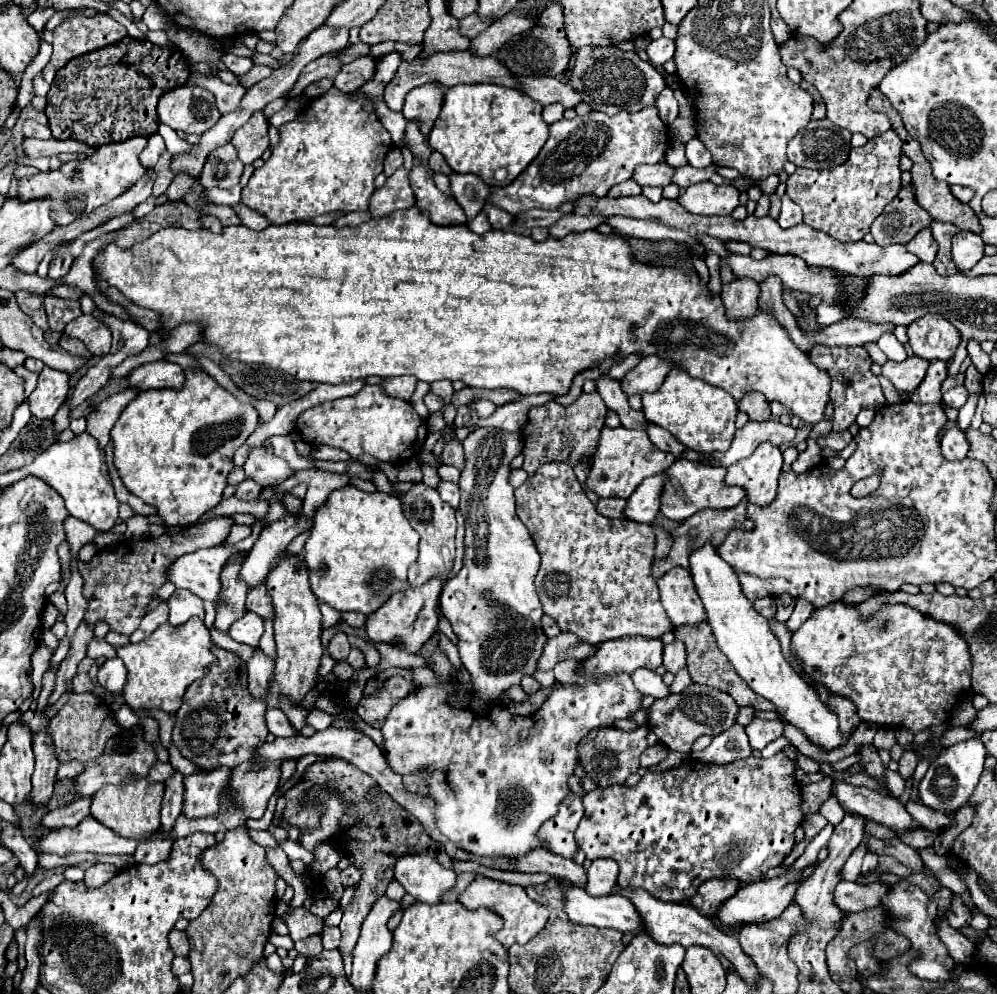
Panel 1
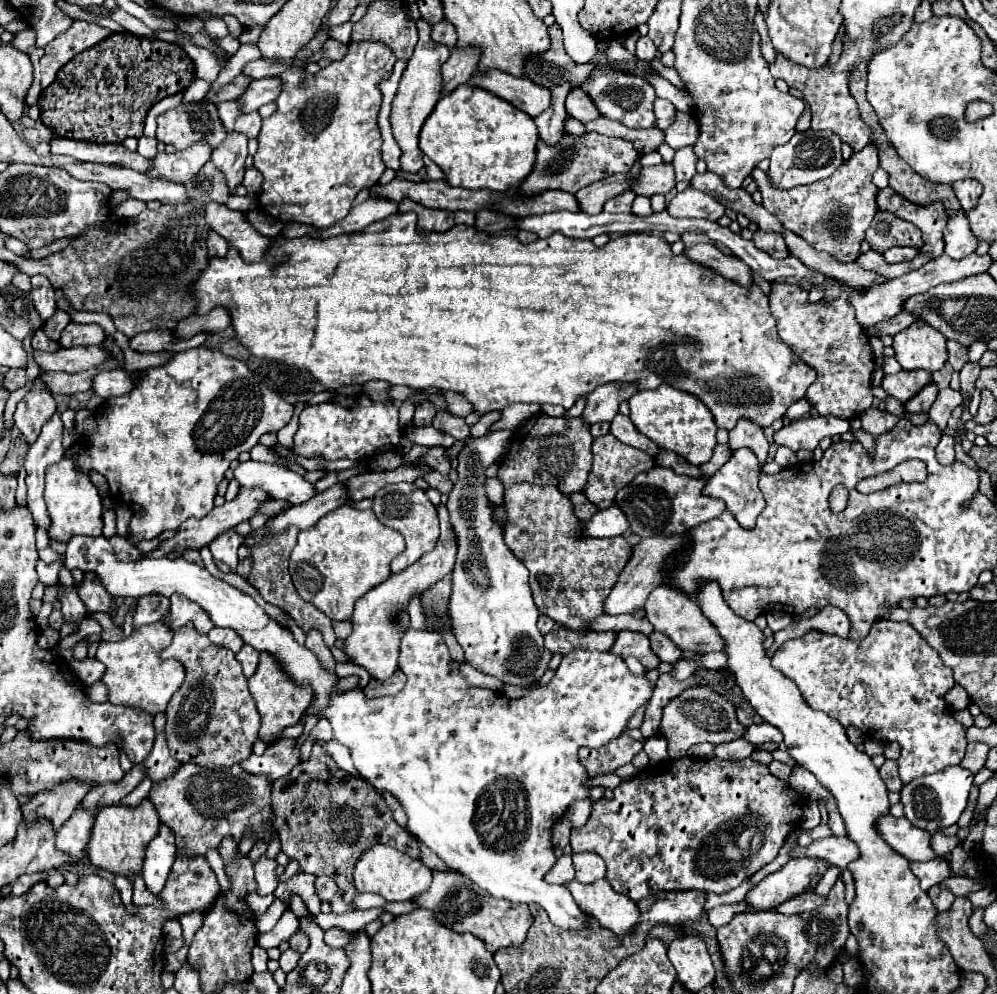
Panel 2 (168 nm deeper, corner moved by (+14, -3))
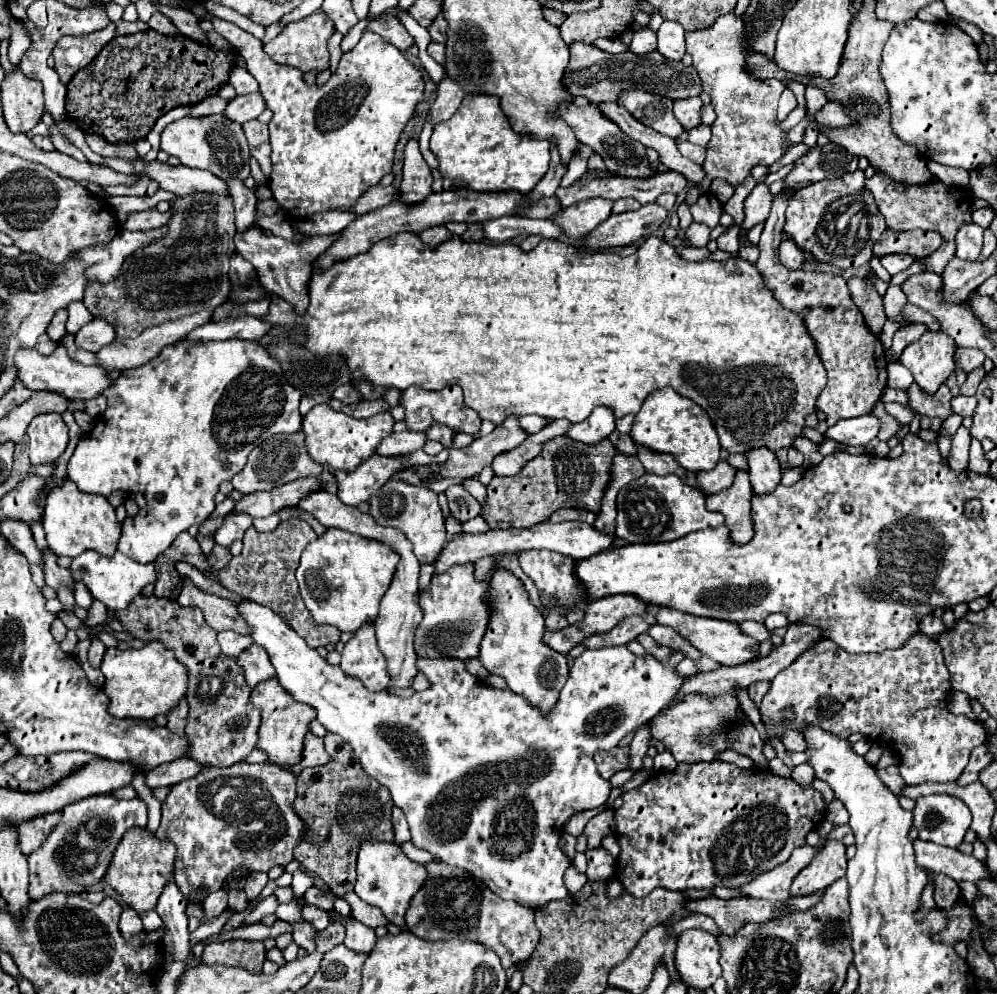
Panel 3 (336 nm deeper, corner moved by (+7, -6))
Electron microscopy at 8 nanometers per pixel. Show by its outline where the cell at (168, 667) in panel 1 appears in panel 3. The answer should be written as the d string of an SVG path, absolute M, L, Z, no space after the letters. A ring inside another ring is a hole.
M159 640L147 642L137 650L109 648L103 656L101 672L105 674L105 694L109 696L109 714L115 718L139 718L153 720L157 714L167 714L173 704L185 696L187 690L187 668L177 662L171 650Z

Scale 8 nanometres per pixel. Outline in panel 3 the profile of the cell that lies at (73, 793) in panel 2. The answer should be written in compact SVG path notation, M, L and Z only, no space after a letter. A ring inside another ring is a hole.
M51 812L49 816L37 816L37 820L23 820L17 830L19 830L19 842L21 850L25 854L31 854L37 850L49 836L49 832L61 822L61 812Z

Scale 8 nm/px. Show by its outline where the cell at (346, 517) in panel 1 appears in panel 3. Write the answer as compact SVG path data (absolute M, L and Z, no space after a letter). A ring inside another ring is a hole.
M327 528L325 534L313 540L313 544L307 544L305 552L301 554L301 562L297 568L299 592L317 624L331 624L337 626L341 632L355 632L367 620L377 618L379 602L391 584L397 562L399 562L397 552L393 552L393 548L381 544L379 540L369 540L357 534L349 534L341 528Z

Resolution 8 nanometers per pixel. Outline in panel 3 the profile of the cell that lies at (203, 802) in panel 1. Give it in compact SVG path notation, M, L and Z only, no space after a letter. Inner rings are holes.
M239 762L239 764L233 764L229 768L217 768L217 766L205 766L201 768L201 772L195 776L195 778L189 778L189 780L183 780L183 782L177 782L173 786L169 786L169 796L165 798L165 804L161 808L161 824L157 828L157 838L171 838L175 842L175 848L177 848L177 854L175 854L175 884L181 888L181 892L185 896L189 896L195 888L199 886L207 886L209 892L215 892L223 886L227 874L239 866L245 866L247 870L251 872L269 872L271 866L279 864L279 866L287 866L291 860L293 860L293 848L295 844L299 842L299 836L303 832L303 822L297 818L297 814L293 814L293 804L295 800L295 776L291 772L287 772L285 768L277 768L275 764L249 764L249 762Z

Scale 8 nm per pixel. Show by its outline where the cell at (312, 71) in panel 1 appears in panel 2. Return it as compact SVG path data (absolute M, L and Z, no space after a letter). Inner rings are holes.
M276 77L254 79L250 81L242 97L238 97L236 101L240 103L242 113L252 113L252 111L258 111L262 105L272 103L280 91L282 91L282 83Z

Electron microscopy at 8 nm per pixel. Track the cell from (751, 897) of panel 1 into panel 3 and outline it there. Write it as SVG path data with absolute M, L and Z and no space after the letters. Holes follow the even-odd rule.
M827 842L823 850L811 860L809 866L803 868L791 882L789 896L807 896L825 890L835 880L843 878L847 870L847 856L845 844L841 842Z

